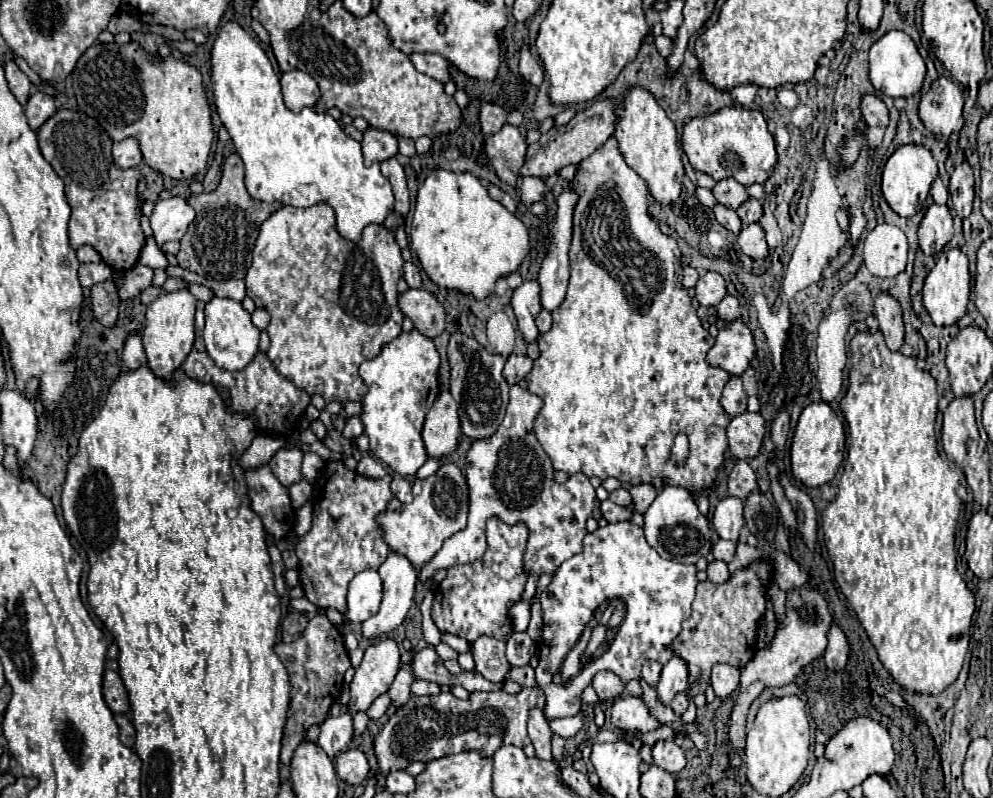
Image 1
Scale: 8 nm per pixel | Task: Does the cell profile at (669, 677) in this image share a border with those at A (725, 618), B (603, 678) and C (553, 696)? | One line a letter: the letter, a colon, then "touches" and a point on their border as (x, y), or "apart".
A: touches (686, 667)
B: apart
C: touches (668, 660)

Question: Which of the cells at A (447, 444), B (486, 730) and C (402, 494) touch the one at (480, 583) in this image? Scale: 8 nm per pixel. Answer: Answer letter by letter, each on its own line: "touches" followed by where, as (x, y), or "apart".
A: apart
B: apart
C: apart

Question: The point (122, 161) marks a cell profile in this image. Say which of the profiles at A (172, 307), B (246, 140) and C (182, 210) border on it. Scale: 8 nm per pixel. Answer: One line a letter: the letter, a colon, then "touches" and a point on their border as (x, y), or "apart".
A: apart
B: apart
C: apart

